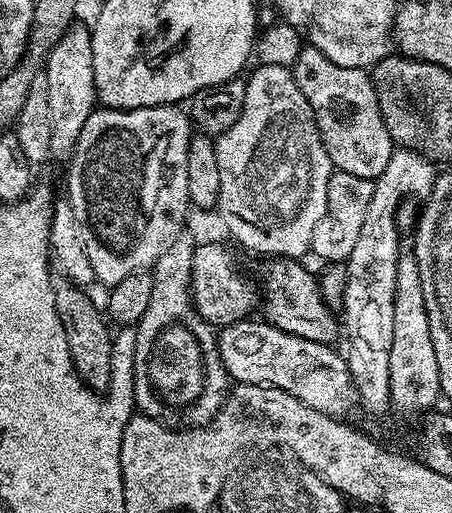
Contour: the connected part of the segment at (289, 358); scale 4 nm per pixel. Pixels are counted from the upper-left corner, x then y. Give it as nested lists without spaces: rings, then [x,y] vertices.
[[[257,318],[238,320],[237,323],[224,325],[217,334],[219,353],[222,364],[227,370],[228,377],[236,383],[263,384],[273,386],[298,398],[311,409],[327,416],[341,418],[356,401],[357,393],[352,382],[351,371],[348,370],[346,357],[335,352],[332,345],[310,342],[287,331],[277,330],[272,324]]]

